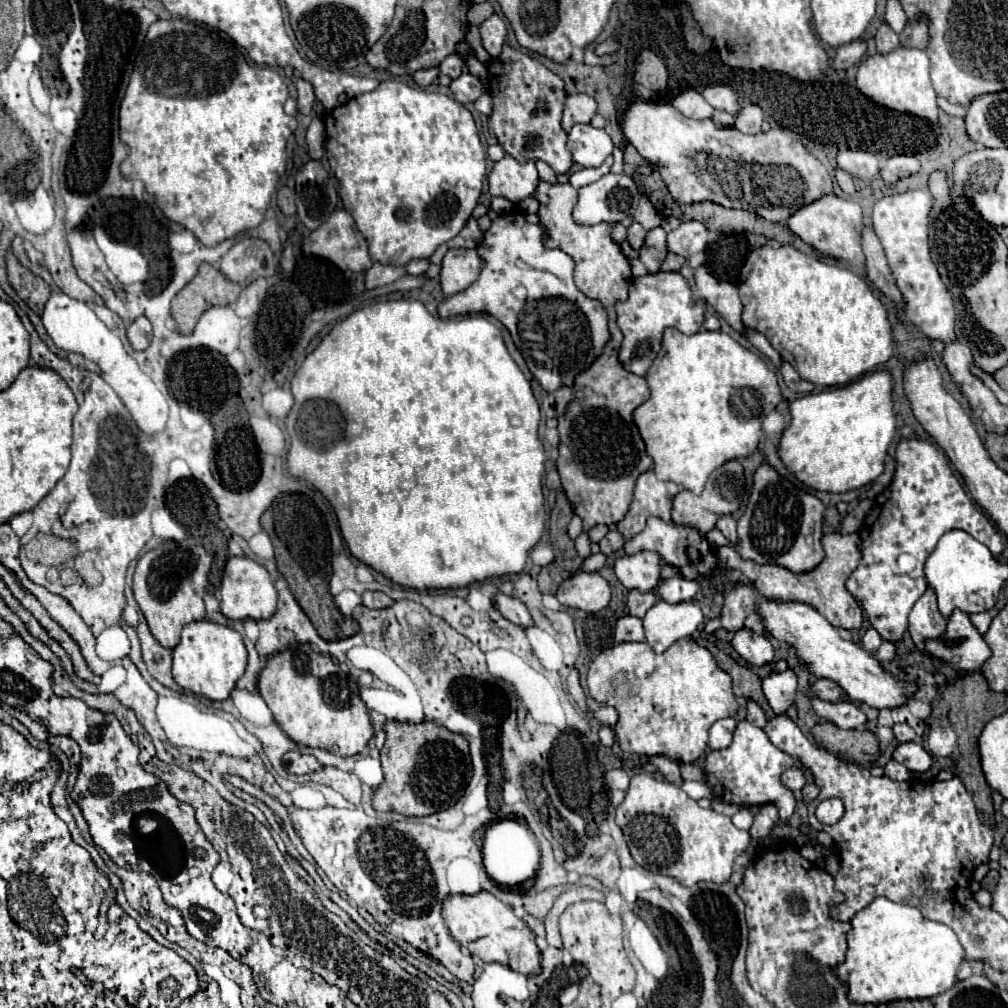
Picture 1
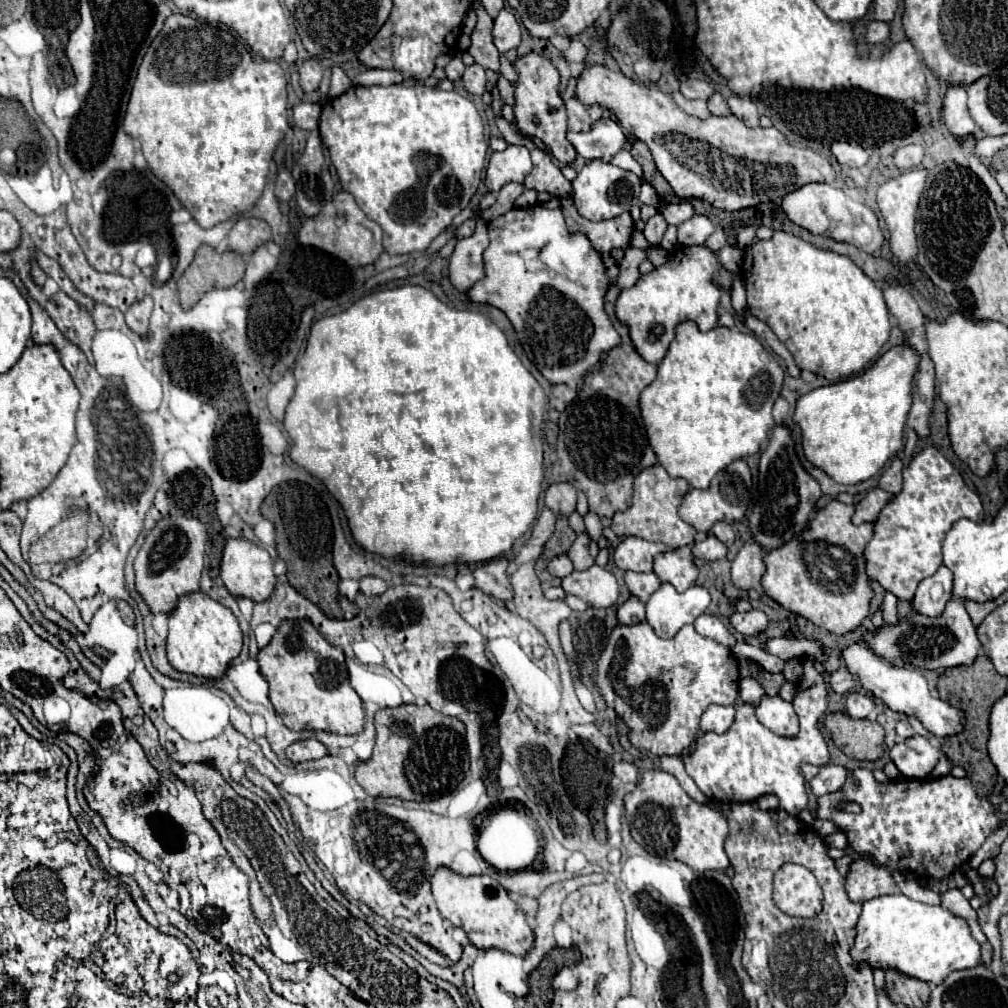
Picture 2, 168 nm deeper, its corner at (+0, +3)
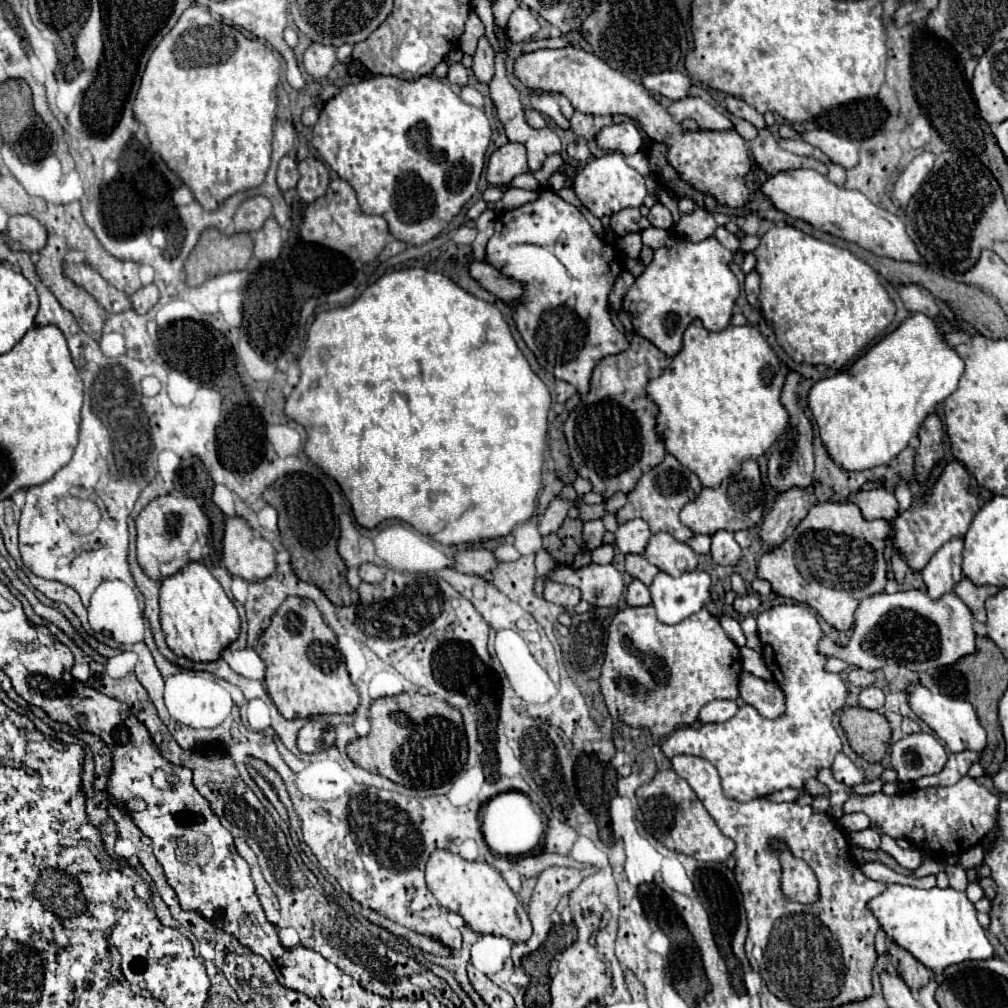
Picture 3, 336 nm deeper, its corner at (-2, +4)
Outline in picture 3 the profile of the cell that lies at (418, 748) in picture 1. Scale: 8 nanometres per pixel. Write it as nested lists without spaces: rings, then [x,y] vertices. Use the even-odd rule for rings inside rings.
[[[401,693],[371,705],[371,731],[347,747],[349,759],[369,773],[379,773],[411,789],[433,789],[449,783],[461,769],[461,749],[467,743],[461,713],[433,695]]]

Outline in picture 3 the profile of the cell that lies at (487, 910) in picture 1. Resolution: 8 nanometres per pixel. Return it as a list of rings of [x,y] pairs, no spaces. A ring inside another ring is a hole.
[[[433,851],[427,863],[427,885],[439,905],[459,913],[475,933],[505,937],[513,943],[523,943],[533,933],[525,905],[509,889],[501,873],[487,863],[469,863],[451,851]]]

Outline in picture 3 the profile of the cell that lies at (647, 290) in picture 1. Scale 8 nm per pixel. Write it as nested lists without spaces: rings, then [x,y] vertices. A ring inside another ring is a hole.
[[[657,227],[641,231],[641,239],[655,251],[655,257],[623,297],[623,309],[629,313],[635,333],[673,357],[681,349],[685,327],[693,319],[701,319],[709,331],[725,329],[739,295],[739,281],[729,269],[733,253],[715,237],[691,243]]]

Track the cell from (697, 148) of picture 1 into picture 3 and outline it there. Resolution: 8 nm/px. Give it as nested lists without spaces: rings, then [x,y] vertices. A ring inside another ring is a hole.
[[[571,45],[563,49],[541,49],[525,53],[515,61],[515,75],[529,89],[563,93],[571,101],[571,105],[581,113],[629,115],[635,123],[639,123],[639,127],[649,139],[667,145],[667,161],[685,183],[689,183],[691,187],[695,187],[705,195],[715,197],[719,203],[727,207],[743,207],[749,201],[753,193],[753,189],[749,187],[749,175],[753,171],[753,165],[769,173],[769,177],[787,169],[815,169],[821,175],[827,175],[829,171],[827,165],[819,159],[799,157],[795,153],[781,149],[767,127],[759,129],[757,137],[751,141],[743,139],[735,129],[727,131],[683,129],[683,125],[671,117],[667,107],[663,107],[649,89],[645,89],[639,81],[629,79],[621,71],[611,69],[597,55],[581,47]]]

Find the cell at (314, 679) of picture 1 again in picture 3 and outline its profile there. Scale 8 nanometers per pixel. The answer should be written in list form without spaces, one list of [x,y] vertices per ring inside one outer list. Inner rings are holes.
[[[297,597],[285,599],[273,615],[271,625],[259,637],[255,651],[267,667],[265,689],[285,719],[345,715],[357,711],[359,693],[351,683],[345,659],[337,649],[337,637],[323,623],[313,601]]]

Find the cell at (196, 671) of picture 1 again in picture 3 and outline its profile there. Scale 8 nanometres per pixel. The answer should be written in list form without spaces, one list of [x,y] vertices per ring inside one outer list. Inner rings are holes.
[[[189,563],[185,571],[161,583],[161,627],[169,649],[195,663],[211,663],[239,639],[239,613],[225,595],[219,581],[203,563]]]

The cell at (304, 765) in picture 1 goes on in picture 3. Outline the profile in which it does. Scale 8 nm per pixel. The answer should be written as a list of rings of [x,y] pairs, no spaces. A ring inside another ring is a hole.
[[[311,719],[297,735],[297,747],[303,753],[321,753],[335,743],[335,729],[325,721]]]

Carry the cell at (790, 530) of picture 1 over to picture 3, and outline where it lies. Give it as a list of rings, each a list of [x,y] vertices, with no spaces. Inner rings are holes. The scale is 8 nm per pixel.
[[[789,371],[783,393],[781,393],[781,403],[789,413],[789,425],[781,433],[781,437],[775,441],[775,445],[771,447],[771,455],[769,455],[767,477],[769,477],[771,489],[777,495],[781,495],[789,489],[795,489],[795,487],[811,487],[815,483],[815,477],[813,477],[813,471],[815,471],[815,467],[813,467],[813,427],[811,427],[809,419],[805,417],[803,409],[799,407],[799,403],[795,399],[797,383],[799,383],[799,373]]]

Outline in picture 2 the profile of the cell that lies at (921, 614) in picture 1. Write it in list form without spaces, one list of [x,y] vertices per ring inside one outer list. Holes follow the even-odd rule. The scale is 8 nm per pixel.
[[[941,564],[933,576],[919,582],[913,598],[913,610],[931,618],[939,616],[945,610],[945,604],[951,600],[951,588],[953,588],[951,570]]]

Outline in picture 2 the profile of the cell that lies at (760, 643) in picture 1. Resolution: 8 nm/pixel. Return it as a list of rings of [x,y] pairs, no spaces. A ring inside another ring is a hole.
[[[751,608],[747,612],[735,612],[731,616],[731,624],[737,632],[741,632],[743,636],[751,636],[751,634],[759,634],[761,630],[765,630],[767,626],[767,616],[763,610],[759,608]]]

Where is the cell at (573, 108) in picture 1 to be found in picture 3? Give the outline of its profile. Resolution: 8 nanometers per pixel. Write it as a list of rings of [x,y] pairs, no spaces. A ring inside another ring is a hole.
[[[579,111],[573,113],[571,117],[571,131],[587,141],[591,141],[603,127],[611,125],[613,119],[611,117],[603,117],[603,115],[583,115]]]

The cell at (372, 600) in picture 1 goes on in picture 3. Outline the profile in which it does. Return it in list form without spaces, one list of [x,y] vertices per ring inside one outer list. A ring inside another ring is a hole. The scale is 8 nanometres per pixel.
[[[365,563],[359,567],[359,577],[365,581],[365,583],[381,583],[383,577],[385,577],[385,567],[377,567],[377,565],[371,565],[371,563]]]

